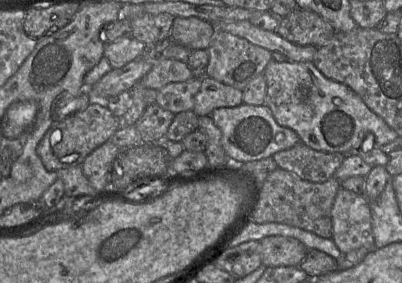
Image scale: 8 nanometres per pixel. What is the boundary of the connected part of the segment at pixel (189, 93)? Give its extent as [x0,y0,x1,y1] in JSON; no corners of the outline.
[156,77,201,114]

